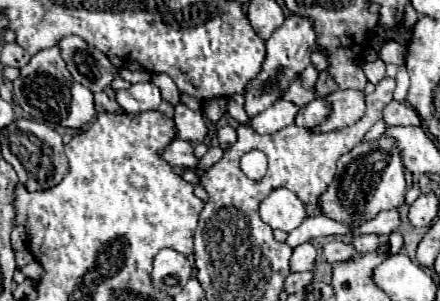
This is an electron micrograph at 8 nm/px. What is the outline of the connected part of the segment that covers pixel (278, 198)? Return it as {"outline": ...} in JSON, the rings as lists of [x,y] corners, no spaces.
{"outline":[[[276,189],[272,191],[260,205],[260,217],[272,229],[282,229],[290,233],[306,219],[304,203],[292,193],[290,189]]]}

